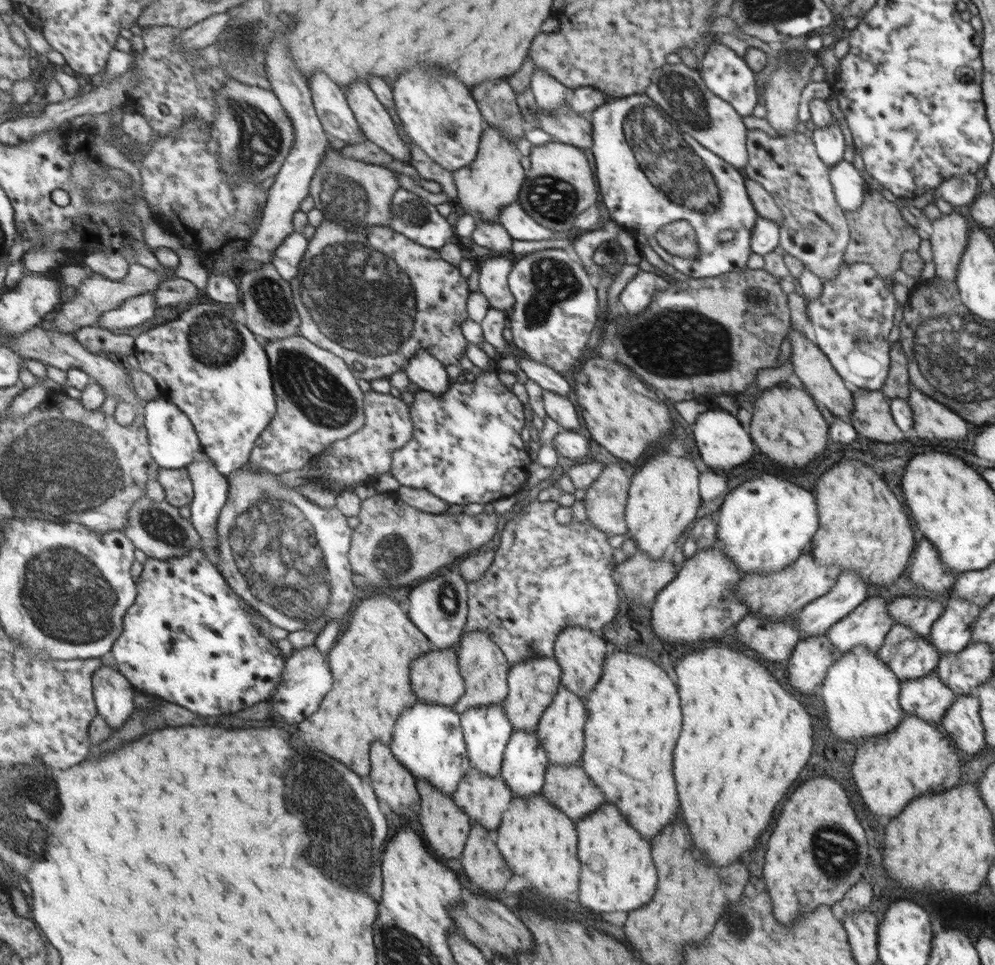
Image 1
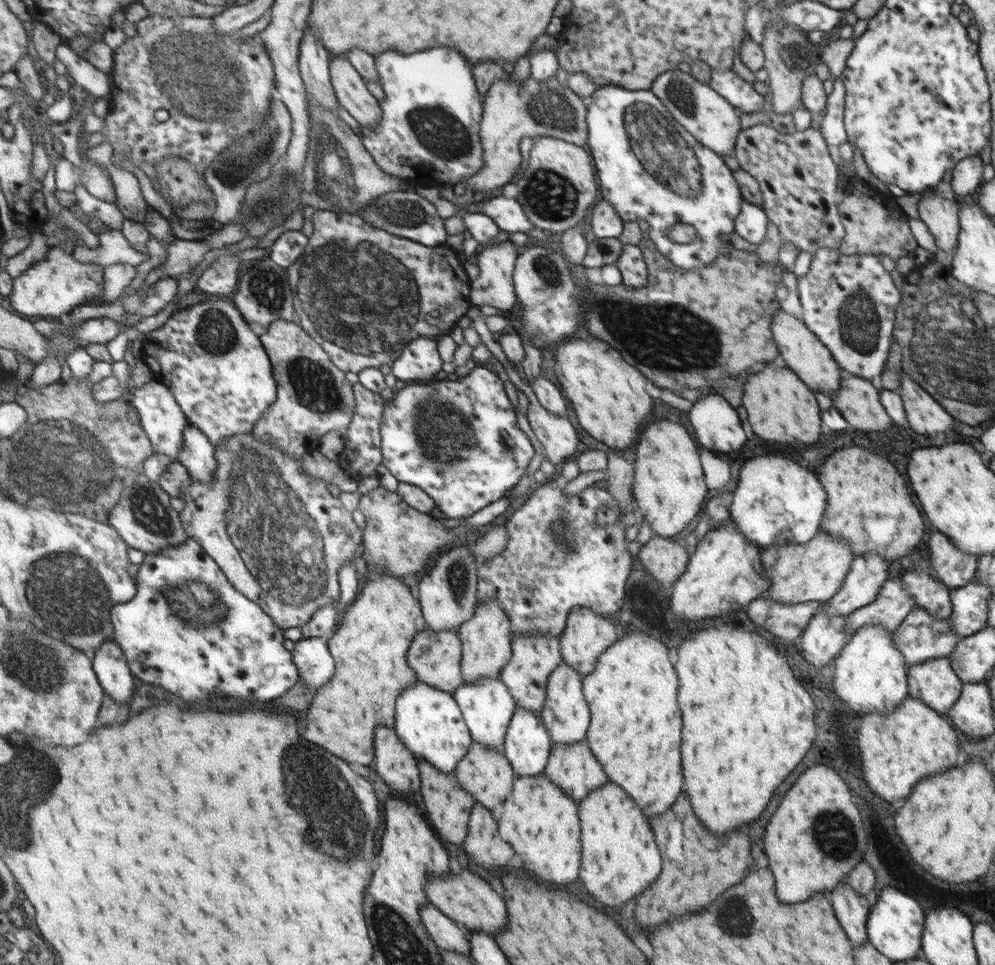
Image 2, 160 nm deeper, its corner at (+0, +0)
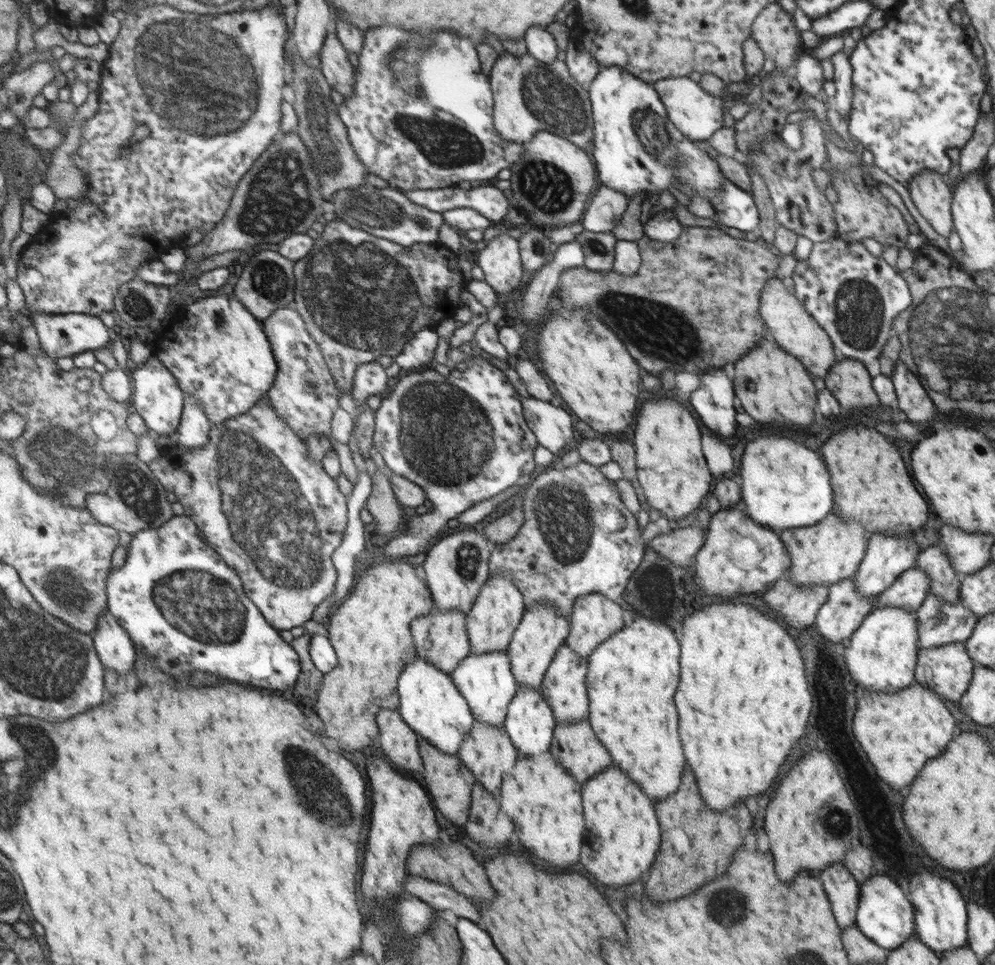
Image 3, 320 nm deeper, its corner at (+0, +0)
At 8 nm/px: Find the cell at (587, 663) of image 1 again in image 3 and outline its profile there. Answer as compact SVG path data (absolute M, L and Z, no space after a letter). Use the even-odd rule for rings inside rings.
M601 593L583 595L573 600L570 614L570 636L566 645L578 655L590 652L621 630L623 610Z

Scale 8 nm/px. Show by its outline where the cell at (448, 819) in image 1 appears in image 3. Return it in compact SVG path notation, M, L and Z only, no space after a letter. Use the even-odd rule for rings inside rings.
M425 739L419 742L419 754L422 760L423 782L427 785L430 795L435 797L435 806L439 812L445 816L455 827L463 827L470 813L470 799L473 793L475 783L472 772L459 760L459 757L444 753L435 748Z

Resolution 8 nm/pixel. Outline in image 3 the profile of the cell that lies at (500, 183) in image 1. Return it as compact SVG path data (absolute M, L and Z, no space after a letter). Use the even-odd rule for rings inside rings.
M504 53L497 56L490 70L490 85L493 92L493 125L495 134L501 140L519 143L531 140L539 131L554 133L570 141L579 148L585 148L594 139L594 119L592 108L589 108L590 98L587 98L587 90L571 76L571 72L565 62L555 58L552 66L540 63L529 53L522 56L514 56Z

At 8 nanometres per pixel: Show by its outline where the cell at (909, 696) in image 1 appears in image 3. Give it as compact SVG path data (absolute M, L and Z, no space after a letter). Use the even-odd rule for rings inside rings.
M962 642L922 648L919 650L913 682L932 688L934 693L955 704L965 694L974 667Z

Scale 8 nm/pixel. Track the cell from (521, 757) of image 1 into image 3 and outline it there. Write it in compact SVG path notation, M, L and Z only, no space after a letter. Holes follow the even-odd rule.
M518 685L517 694L506 708L502 727L510 736L519 755L547 752L554 732L553 715L547 700L535 689Z

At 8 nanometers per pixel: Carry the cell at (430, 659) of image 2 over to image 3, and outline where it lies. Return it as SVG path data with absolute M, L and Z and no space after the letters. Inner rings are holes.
M447 610L447 612L431 612L415 620L415 644L419 644L419 657L434 664L440 671L450 674L461 660L470 653L470 641L467 634L466 616L457 610Z

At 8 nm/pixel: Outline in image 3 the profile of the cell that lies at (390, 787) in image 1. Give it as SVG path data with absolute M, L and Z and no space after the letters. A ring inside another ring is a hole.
M383 709L379 712L379 743L386 757L405 774L422 772L422 760L417 752L418 738L403 720L399 709Z

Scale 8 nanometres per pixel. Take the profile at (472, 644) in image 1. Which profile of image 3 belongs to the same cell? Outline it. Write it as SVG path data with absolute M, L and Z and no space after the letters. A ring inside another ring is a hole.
M495 573L480 586L477 598L466 616L466 628L471 655L491 651L505 651L509 647L513 632L525 614L524 598L518 586L507 573Z

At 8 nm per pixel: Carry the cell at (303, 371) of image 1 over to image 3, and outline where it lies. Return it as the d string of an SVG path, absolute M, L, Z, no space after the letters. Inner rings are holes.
M294 306L277 309L263 324L279 366L278 375L268 392L271 406L278 410L305 442L310 434L327 435L330 448L337 453L340 472L354 485L360 472L354 464L350 447L332 436L334 412L340 408L339 398L345 392L342 392L331 375L319 344L311 337L302 314Z

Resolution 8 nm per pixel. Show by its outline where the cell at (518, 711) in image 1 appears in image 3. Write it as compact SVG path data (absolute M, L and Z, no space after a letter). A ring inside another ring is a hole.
M547 601L533 603L515 627L513 638L506 650L511 660L511 670L516 684L535 689L539 694L546 668L557 648L563 644L567 632L570 632L570 624L567 624L565 616L561 616L555 609L555 605Z

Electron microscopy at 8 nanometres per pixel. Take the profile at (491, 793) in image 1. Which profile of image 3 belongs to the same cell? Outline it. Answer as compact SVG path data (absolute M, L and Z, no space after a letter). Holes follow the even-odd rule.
M473 721L467 734L463 737L456 755L459 760L472 772L475 782L483 785L487 792L494 794L497 798L503 773L513 768L518 752L507 734L506 730L501 727L484 723L483 721Z

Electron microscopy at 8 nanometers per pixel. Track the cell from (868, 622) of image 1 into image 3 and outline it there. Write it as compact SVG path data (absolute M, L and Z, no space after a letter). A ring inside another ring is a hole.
M913 566L903 571L895 582L875 597L872 609L881 607L901 607L915 611L929 593L929 579L926 572Z

